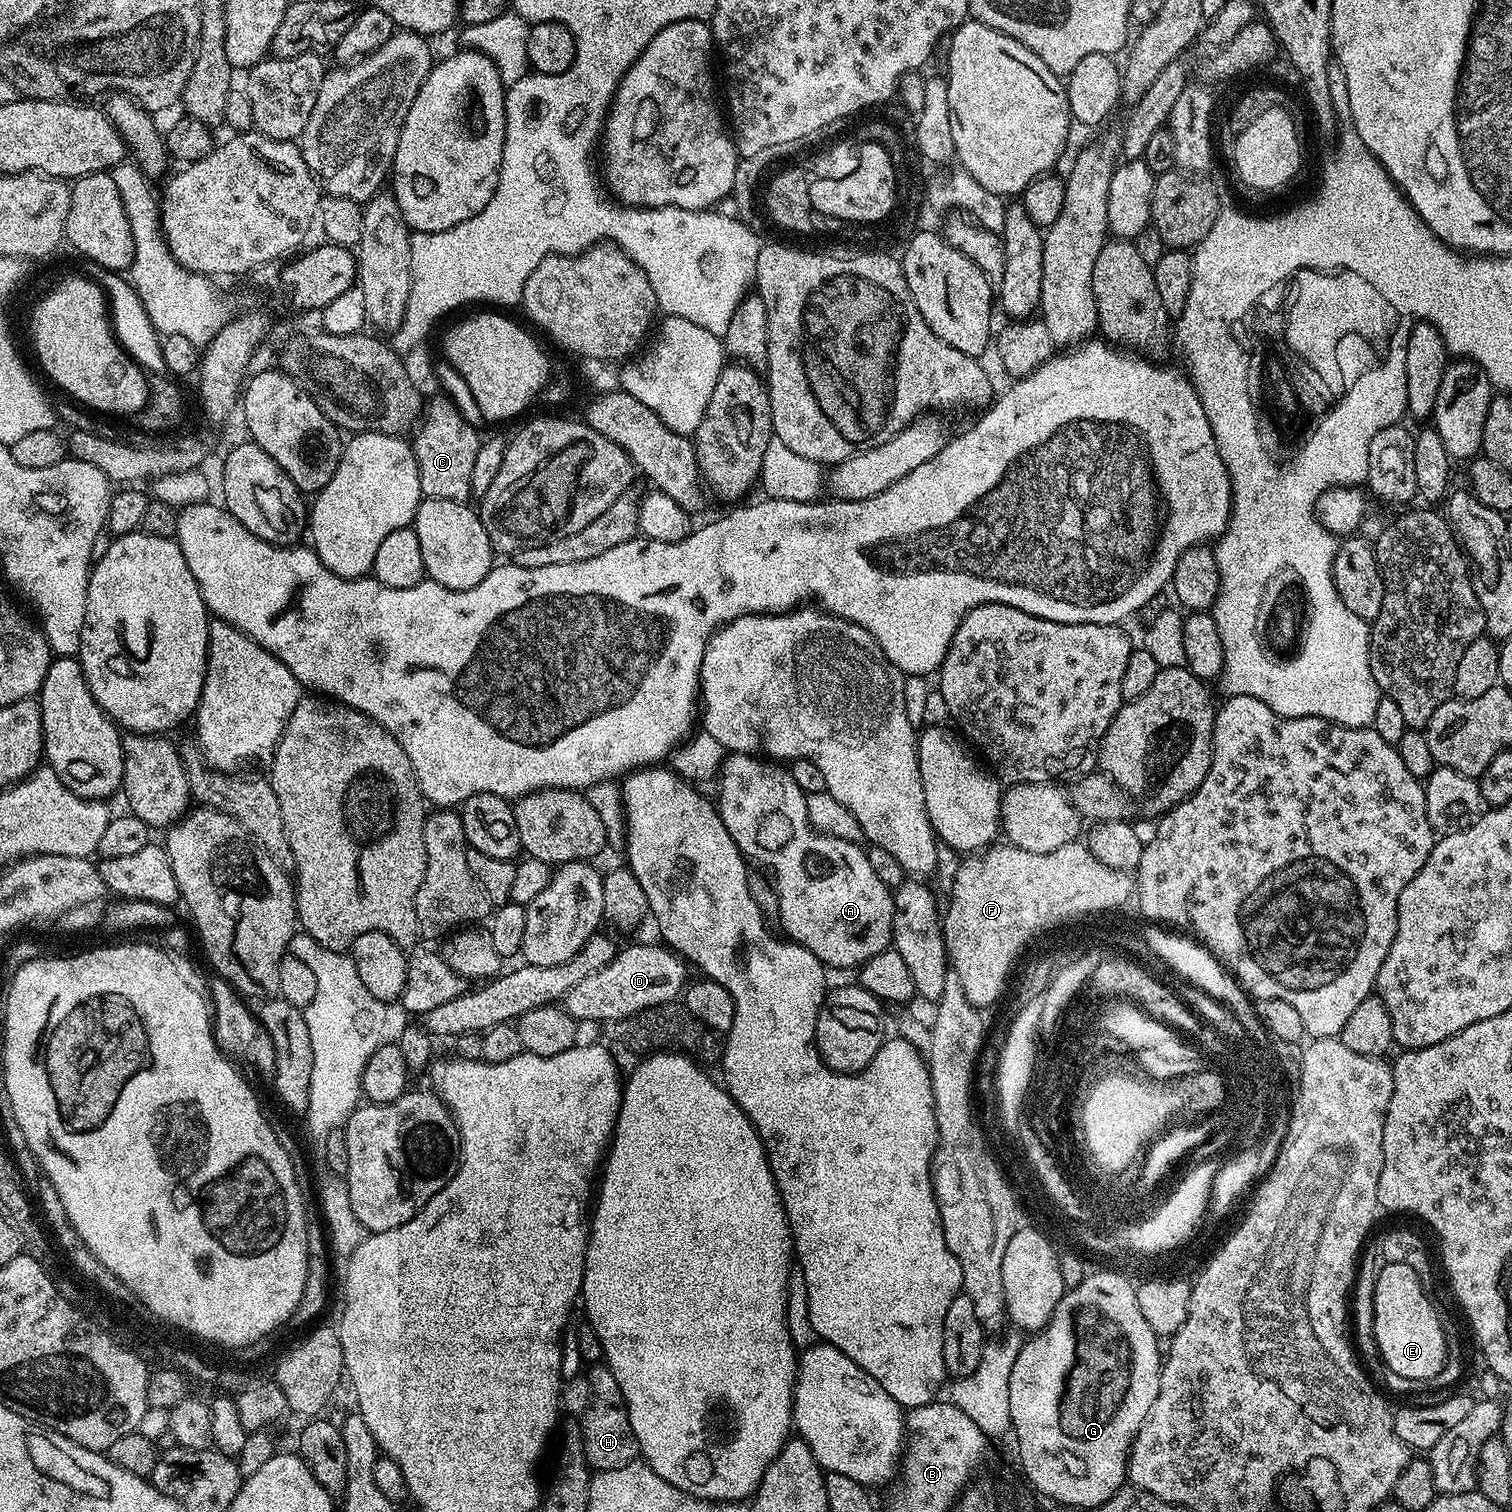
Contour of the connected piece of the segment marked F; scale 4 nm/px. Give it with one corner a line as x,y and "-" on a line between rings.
1068,841
1067,848
1061,848
1052,854
1048,854
1048,856
1037,856
1037,853
1031,853
1009,844
998,845
999,844
990,846
984,851
969,855
957,865
950,882
952,883
952,896
948,908
945,907
942,918
944,945
948,951
948,958
951,967
954,969
954,975
958,978
958,982
962,982
962,990
966,990
966,998
969,1002
975,1004
976,1007
981,1010
987,1009
987,1004
994,1003
996,999
1001,999
1001,996
1004,994
1004,991
1000,988
1001,977
1004,977
1004,973
1007,971
1013,971
1014,967
1010,964
1012,952
1016,952
1016,944
1024,944
1024,936
1028,936
1028,932
1032,932
1032,928
1040,928
1040,924
1058,924
1058,922
1068,920
1068,918
1072,918
1072,916
1076,917
1076,914
1080,914
1080,912
1094,910
1094,908
1115,906
1115,908
1119,909
1123,907
1123,903
1127,899
1131,899
1134,892
1133,877
1125,869
1110,868
1104,863
1098,862
1098,860
1094,858
1092,852
1089,851
1087,845
1081,841

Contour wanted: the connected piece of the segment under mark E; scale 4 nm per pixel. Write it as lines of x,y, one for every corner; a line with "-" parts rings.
1385,1263
1382,1274
1378,1274
1378,1282
1374,1286
1374,1334
1376,1345
1380,1348
1380,1356
1402,1378
1410,1382
1416,1380
1435,1381
1447,1358
1447,1346
1444,1341
1441,1313
1436,1313
1429,1293
1419,1280
1418,1274
1404,1263

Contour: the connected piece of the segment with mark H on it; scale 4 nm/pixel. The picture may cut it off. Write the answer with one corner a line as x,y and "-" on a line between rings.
596,1362
589,1368
592,1369
588,1372
588,1388
592,1391
592,1397
584,1408
584,1417
579,1417
578,1420
589,1469
605,1472
635,1464
638,1460
638,1449
634,1430
630,1426
628,1407
622,1398
622,1390
618,1390
618,1382
614,1382
614,1374
607,1364

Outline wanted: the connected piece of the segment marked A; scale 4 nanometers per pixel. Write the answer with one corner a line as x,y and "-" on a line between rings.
733,752
724,757
719,782
718,807
726,830
730,830
730,838
734,838
744,857
753,865
769,868
776,879
776,908
780,911
781,926
788,931
787,939
810,950
829,969
859,969
874,954
882,954
882,950
889,948
896,913
893,889
887,888
882,878
874,874
867,851
860,849
859,843
828,836
813,828
808,821
808,797
783,763
756,754

